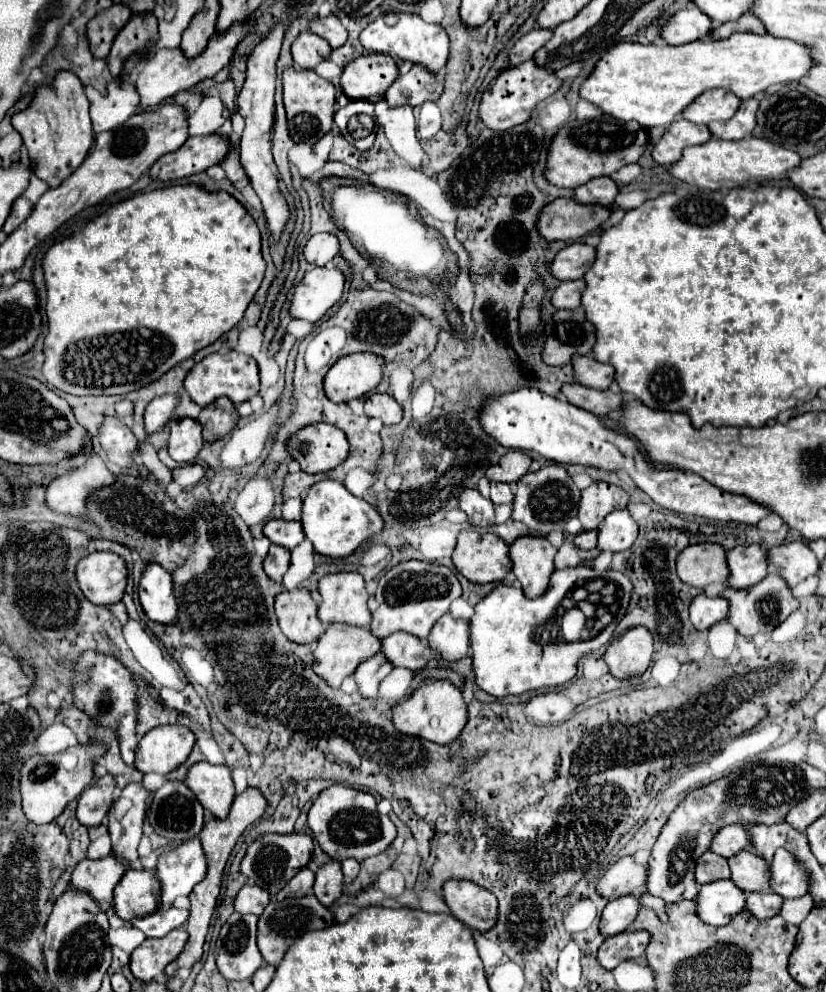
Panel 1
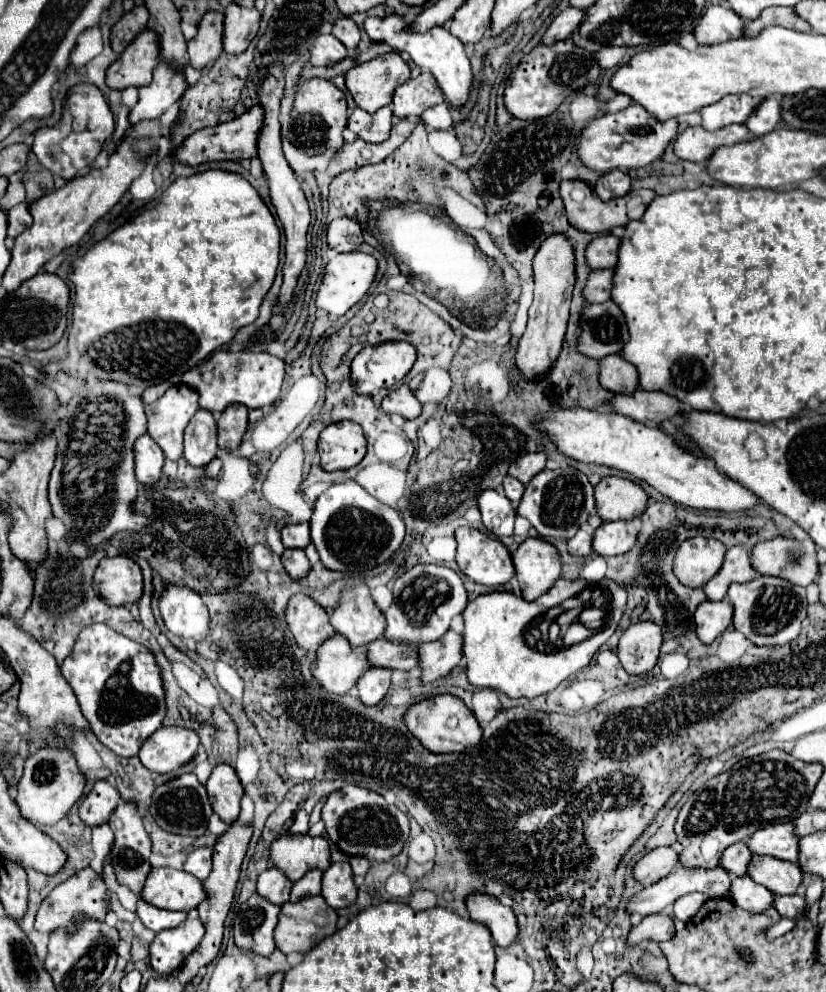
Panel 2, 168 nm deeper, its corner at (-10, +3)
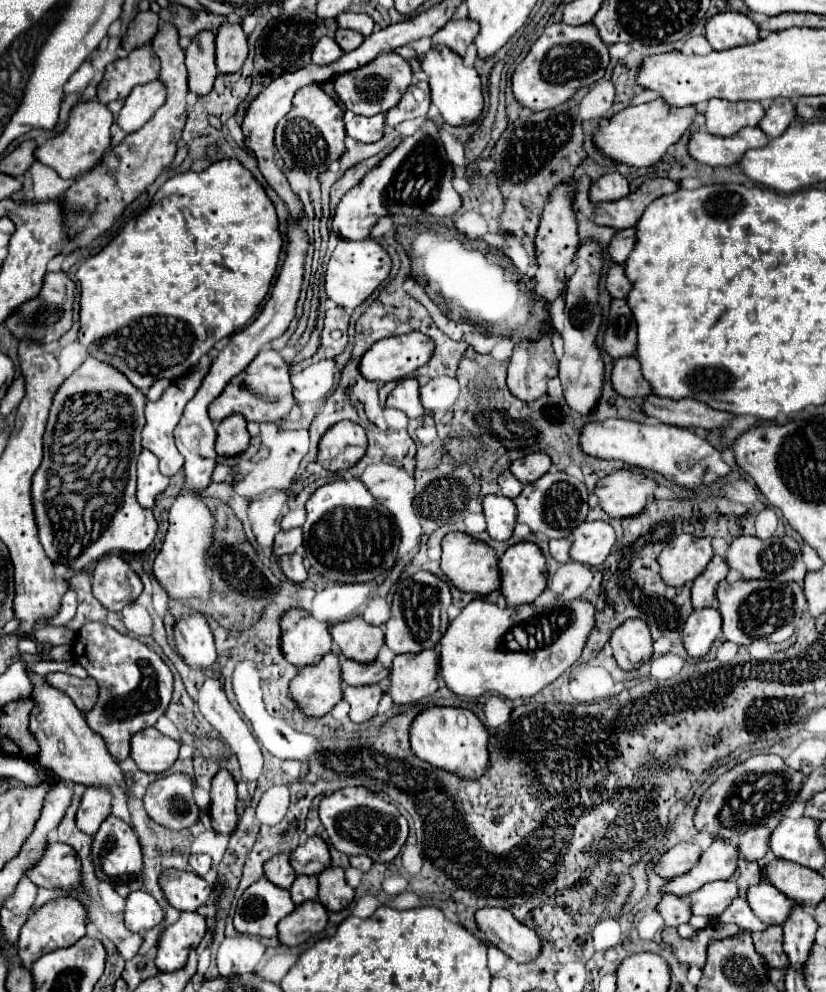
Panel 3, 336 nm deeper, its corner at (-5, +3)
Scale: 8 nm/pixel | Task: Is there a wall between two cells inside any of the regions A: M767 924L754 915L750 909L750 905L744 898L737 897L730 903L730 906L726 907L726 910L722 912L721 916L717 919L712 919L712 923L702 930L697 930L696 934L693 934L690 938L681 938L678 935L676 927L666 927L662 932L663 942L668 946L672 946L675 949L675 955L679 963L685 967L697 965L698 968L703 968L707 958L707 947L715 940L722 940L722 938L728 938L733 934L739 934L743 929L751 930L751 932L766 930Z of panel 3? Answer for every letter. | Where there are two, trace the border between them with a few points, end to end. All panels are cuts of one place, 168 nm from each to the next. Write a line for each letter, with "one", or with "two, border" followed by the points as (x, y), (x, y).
A: two, border (717, 919), (724, 923), (734, 923), (742, 929)

